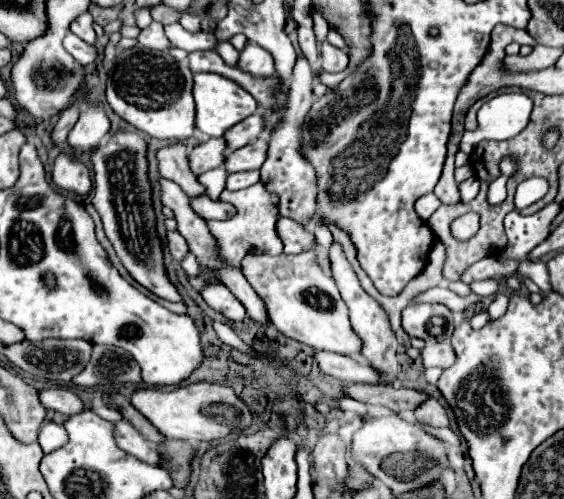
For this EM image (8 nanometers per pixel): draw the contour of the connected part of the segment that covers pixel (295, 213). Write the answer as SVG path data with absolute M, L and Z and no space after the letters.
M300 56L292 74L288 108L284 108L284 116L280 116L280 124L276 124L276 128L268 136L268 142L270 142L268 158L260 168L260 174L266 190L278 196L278 214L296 220L304 228L310 228L314 220L316 192L318 192L316 172L302 152L302 124L306 114L310 112L310 106L312 106L312 68L308 60Z

